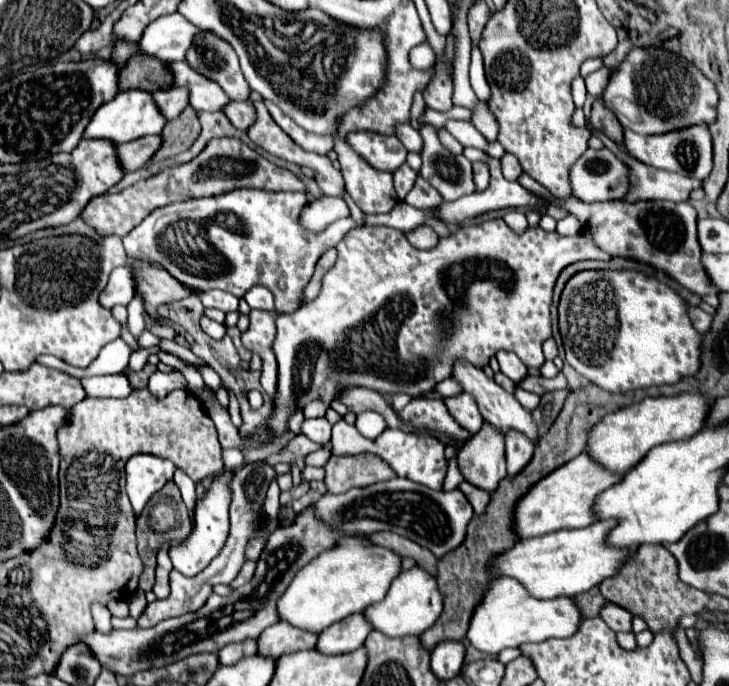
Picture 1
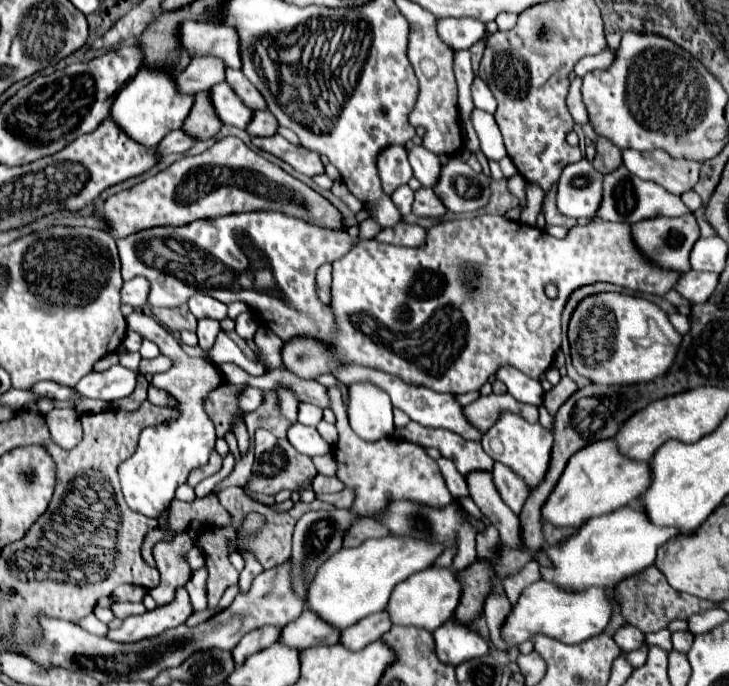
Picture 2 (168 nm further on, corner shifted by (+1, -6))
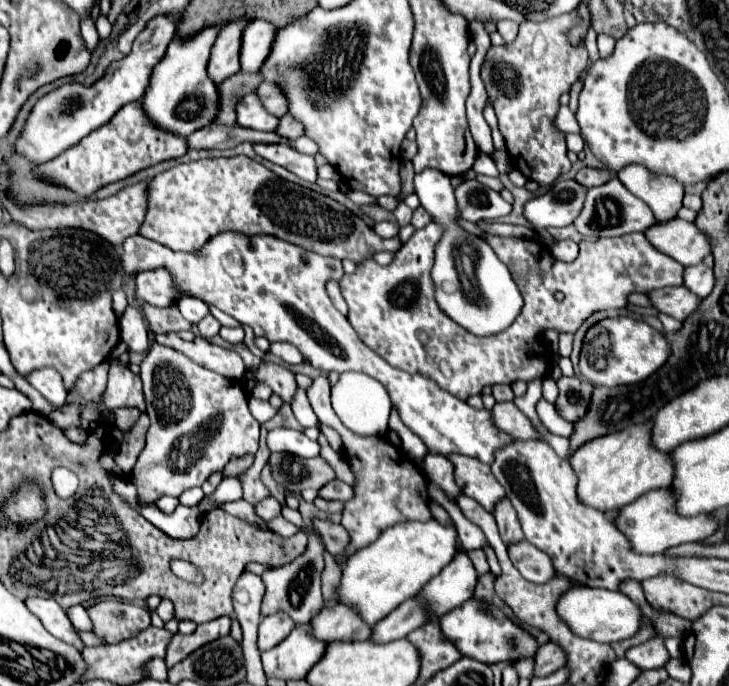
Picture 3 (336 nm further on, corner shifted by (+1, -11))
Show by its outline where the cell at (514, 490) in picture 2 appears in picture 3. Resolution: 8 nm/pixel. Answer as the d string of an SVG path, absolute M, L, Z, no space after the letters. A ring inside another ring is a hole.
M506 498L496 506L494 518L496 518L496 522L498 522L502 542L504 542L506 546L512 546L512 544L518 544L518 542L524 540L524 534L522 534L522 528L520 528L518 516L516 516L512 504L510 504Z

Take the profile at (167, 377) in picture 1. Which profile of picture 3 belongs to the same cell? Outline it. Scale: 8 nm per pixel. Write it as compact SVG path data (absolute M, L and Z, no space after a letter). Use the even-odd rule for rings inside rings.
M158 342L148 348L140 362L140 378L150 426L146 432L146 446L138 456L130 480L136 484L142 502L156 502L164 494L178 498L184 490L202 486L210 474L222 472L232 458L256 454L260 424L248 410L248 392L244 392L242 380L228 380L222 374L198 366L182 352Z

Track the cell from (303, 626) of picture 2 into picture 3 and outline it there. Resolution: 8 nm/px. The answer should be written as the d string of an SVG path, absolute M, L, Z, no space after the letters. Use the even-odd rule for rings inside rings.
M332 604L320 610L312 620L314 636L322 642L332 640L368 640L372 634L372 626L364 624L352 608L346 604Z

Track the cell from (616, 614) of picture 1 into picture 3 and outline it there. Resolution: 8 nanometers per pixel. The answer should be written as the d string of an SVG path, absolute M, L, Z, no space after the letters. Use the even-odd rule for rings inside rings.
M656 636L648 640L646 644L634 646L626 652L626 660L630 660L640 670L652 670L652 668L664 668L670 660L668 650L664 650L664 638Z

